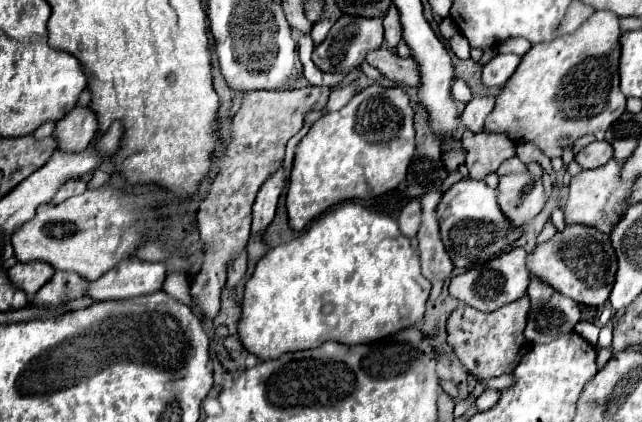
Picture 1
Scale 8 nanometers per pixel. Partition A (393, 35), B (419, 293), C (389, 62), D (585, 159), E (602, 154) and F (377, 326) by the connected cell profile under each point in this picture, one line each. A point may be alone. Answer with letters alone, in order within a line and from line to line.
A
B F
C
D E

